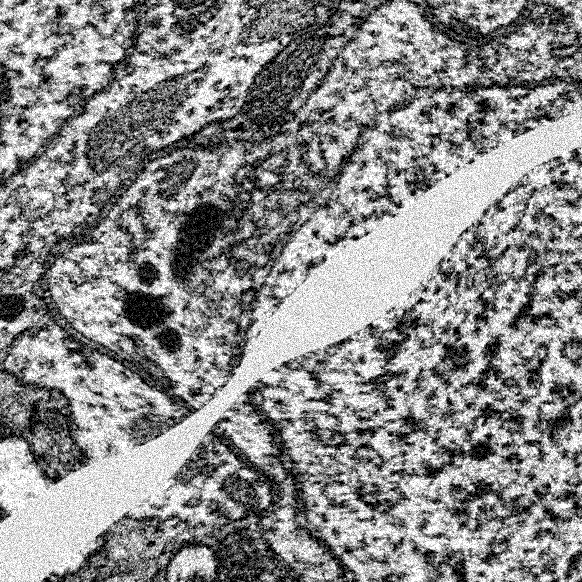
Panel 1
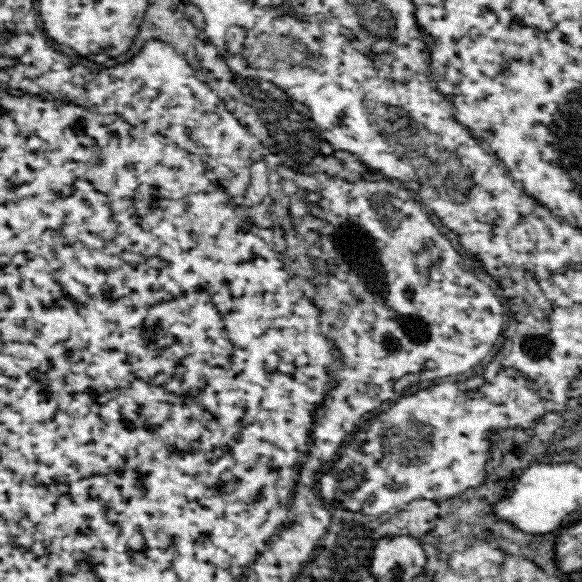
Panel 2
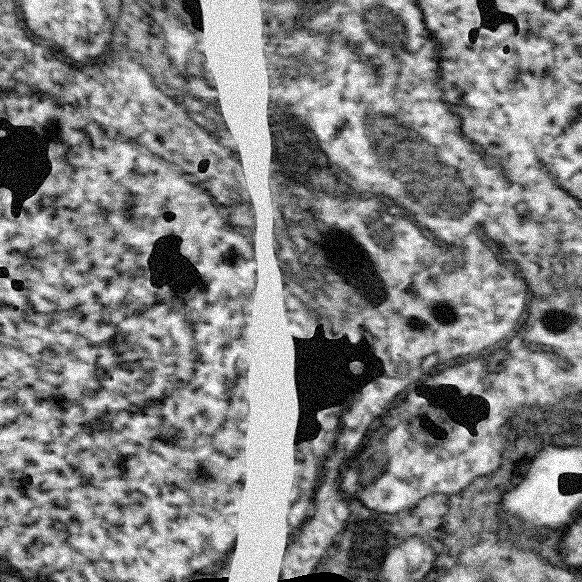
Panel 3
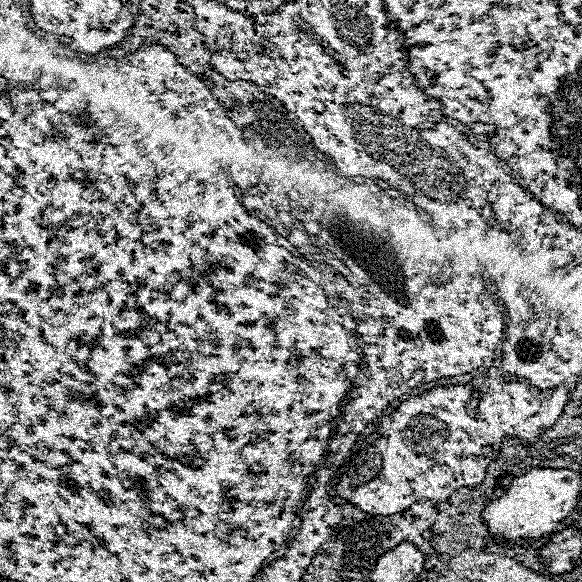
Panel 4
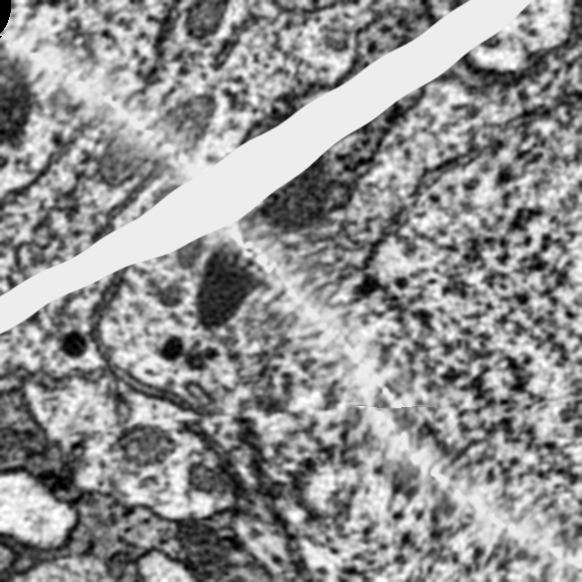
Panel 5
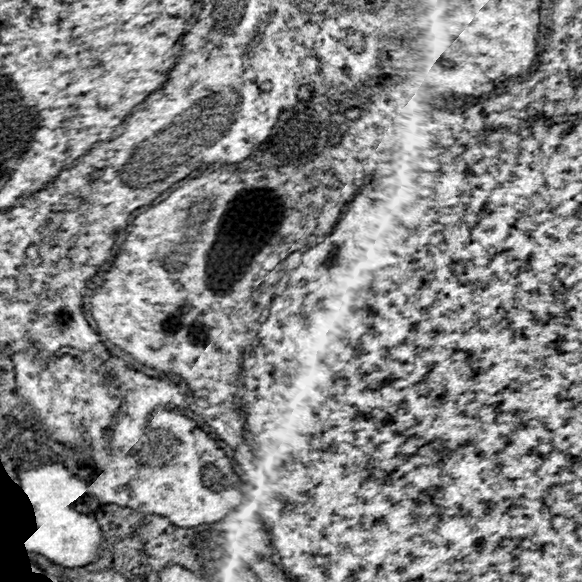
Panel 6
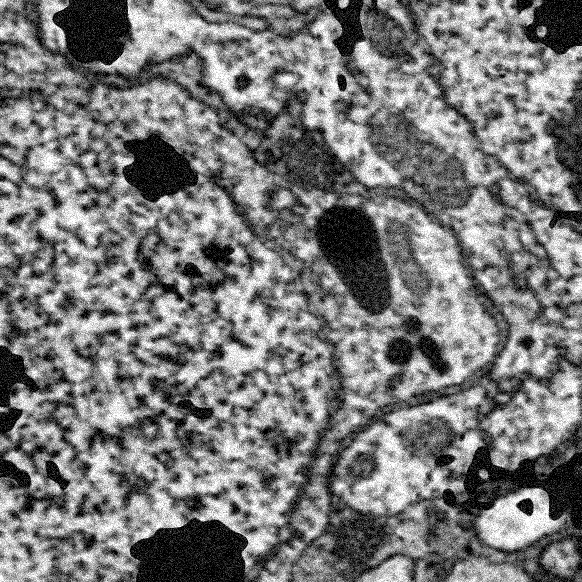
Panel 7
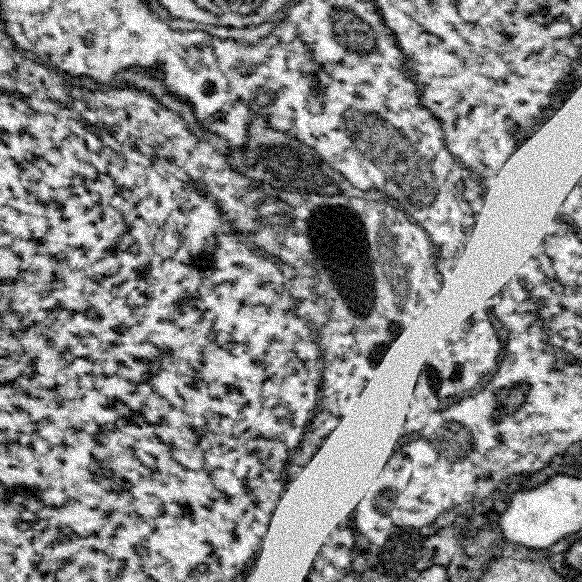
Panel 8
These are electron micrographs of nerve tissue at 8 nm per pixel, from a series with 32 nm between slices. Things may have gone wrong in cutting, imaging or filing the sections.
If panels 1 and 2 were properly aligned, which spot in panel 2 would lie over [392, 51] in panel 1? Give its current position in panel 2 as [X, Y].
[167, 91]

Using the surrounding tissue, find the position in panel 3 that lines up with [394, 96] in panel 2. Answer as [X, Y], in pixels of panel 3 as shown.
[396, 105]

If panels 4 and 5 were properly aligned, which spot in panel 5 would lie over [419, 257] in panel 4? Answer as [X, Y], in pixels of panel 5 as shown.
[180, 277]

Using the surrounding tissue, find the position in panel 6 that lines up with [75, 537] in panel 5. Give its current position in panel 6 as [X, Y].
[97, 552]

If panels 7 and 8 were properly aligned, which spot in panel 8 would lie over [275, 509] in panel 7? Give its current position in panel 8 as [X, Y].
[257, 518]

